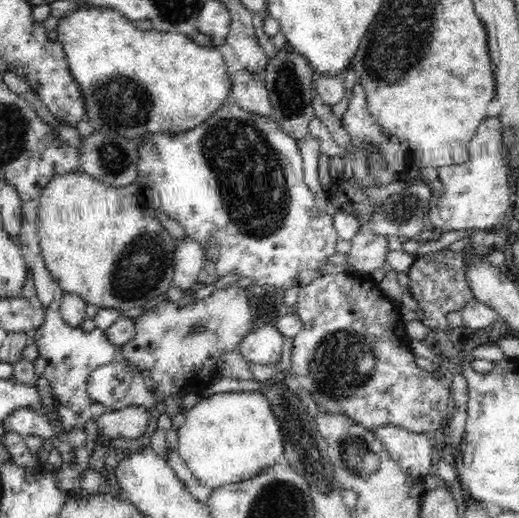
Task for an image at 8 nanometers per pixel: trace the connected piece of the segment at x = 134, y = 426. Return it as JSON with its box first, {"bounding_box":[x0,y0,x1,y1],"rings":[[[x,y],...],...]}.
{"bounding_box":[97,405,149,439],"rings":[[[141,405],[112,409],[97,419],[99,433],[103,439],[135,438],[143,433],[149,422],[149,410]]]}

